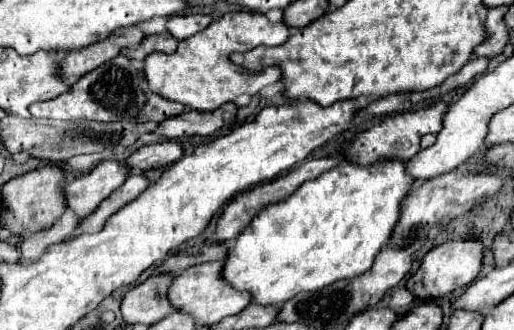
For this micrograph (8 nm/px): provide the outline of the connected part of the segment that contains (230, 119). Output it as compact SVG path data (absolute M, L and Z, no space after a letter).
M223 104L219 110L215 112L197 112L197 110L185 110L175 118L167 118L163 120L155 134L165 136L167 140L175 140L181 136L209 136L215 130L219 130L221 126L229 126L235 122L235 114L237 114L237 106L235 104Z

